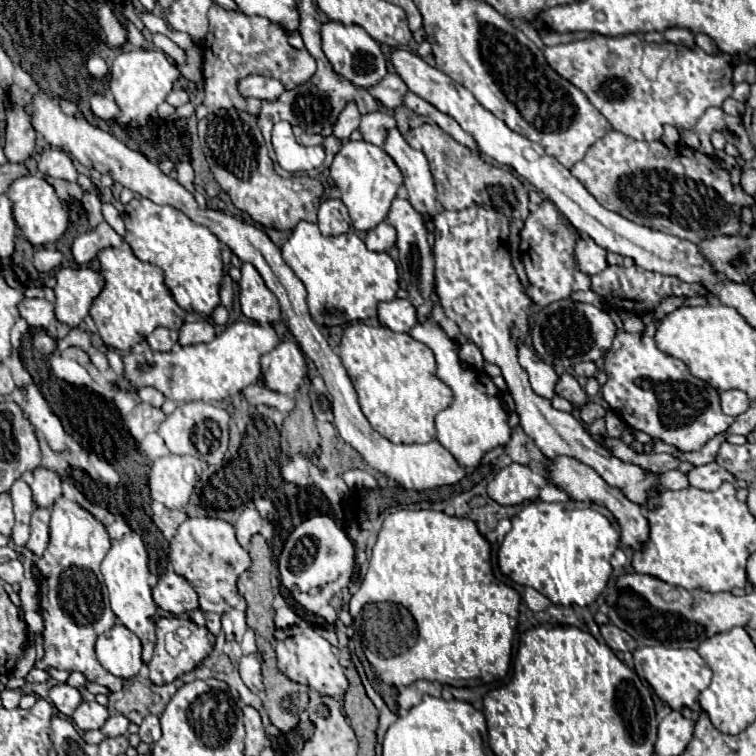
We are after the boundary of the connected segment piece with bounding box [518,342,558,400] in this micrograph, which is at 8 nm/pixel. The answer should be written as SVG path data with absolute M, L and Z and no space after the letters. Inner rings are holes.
M524 342L518 344L518 362L528 372L530 384L536 394L552 400L554 398L554 382L558 380L558 374L552 366L542 362Z

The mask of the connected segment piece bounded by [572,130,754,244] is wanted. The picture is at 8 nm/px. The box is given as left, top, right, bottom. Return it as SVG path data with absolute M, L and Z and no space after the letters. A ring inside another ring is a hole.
M610 130L594 146L590 146L586 156L572 166L572 174L604 208L618 212L624 218L652 230L656 228L660 232L690 240L694 244L718 234L738 234L742 206L754 206L754 198L748 196L742 188L734 188L728 172L720 168L714 158L700 154L698 150L692 150L684 144L678 144L676 148L666 148L662 142L638 142L616 130Z

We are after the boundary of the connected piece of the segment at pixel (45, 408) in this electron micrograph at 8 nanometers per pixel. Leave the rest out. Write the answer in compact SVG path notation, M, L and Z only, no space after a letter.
M36 384L24 386L24 396L26 396L26 412L30 416L32 426L46 438L48 446L54 452L66 452L68 450L68 446L66 446L68 434L64 432L58 416L50 410L50 406L44 400L38 386Z

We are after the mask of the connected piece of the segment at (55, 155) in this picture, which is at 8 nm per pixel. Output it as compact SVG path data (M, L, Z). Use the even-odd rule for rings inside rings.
M46 150L40 154L40 162L38 162L38 170L44 176L52 176L52 178L62 178L68 182L76 182L78 172L70 160L70 156L64 150Z

